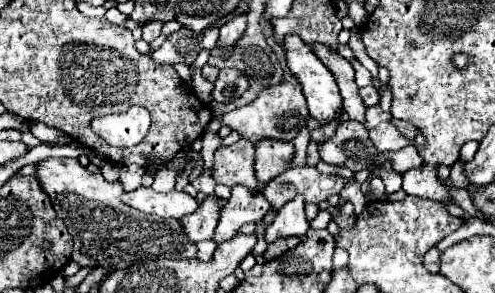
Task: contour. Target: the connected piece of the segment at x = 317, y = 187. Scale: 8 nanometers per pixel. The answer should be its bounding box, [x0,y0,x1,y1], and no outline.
[262,166,348,210]

